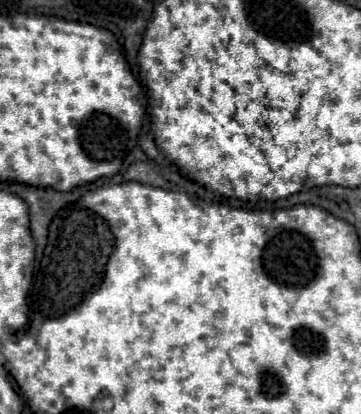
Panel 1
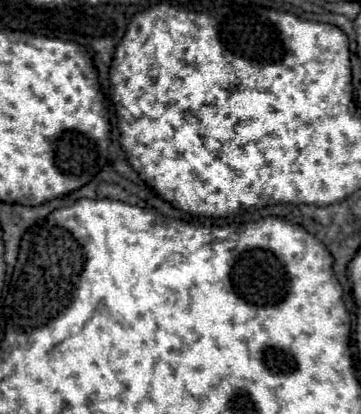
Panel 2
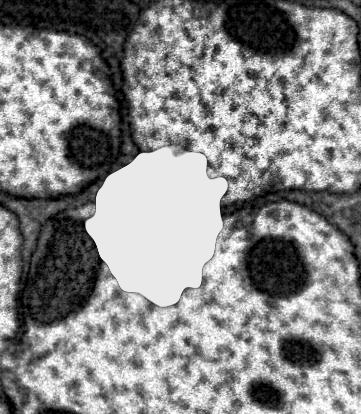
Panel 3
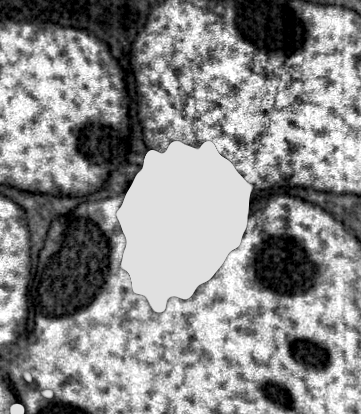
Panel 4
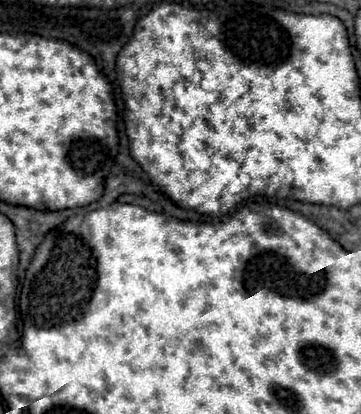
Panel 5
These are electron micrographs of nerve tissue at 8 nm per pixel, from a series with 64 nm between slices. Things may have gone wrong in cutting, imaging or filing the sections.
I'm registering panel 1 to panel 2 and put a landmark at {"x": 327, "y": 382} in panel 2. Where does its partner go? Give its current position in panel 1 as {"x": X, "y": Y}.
{"x": 360, "y": 366}

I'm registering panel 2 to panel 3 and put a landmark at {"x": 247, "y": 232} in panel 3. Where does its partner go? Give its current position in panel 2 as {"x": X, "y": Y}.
{"x": 234, "y": 245}

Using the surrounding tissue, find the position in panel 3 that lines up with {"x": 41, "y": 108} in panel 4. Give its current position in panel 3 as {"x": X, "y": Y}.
{"x": 34, "y": 114}

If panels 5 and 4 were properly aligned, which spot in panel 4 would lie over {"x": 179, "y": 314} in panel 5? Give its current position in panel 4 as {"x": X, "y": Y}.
{"x": 194, "y": 305}

